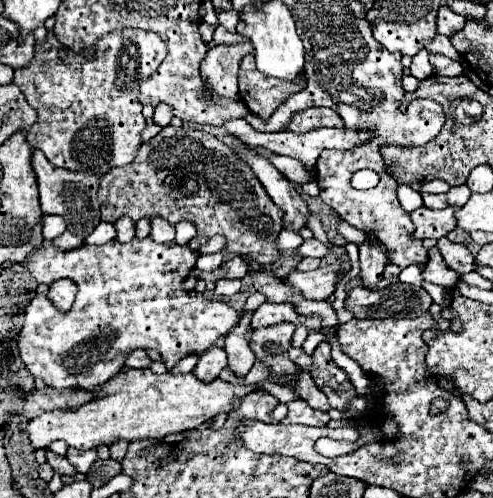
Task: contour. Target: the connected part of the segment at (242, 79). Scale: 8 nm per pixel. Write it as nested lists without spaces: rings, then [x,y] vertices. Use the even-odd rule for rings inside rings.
[[[247,54],[241,60],[239,68],[239,95],[249,108],[249,112],[257,114],[263,120],[269,120],[269,116],[275,112],[277,106],[285,102],[285,98],[305,88],[305,80],[305,74],[299,74],[291,82],[269,78],[257,70],[255,54]]]

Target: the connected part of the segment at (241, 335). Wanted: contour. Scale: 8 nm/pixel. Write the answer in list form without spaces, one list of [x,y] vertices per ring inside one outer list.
[[[243,312],[239,324],[225,336],[225,352],[229,356],[229,368],[237,376],[245,376],[255,362],[255,354],[249,346],[251,340],[251,312]]]

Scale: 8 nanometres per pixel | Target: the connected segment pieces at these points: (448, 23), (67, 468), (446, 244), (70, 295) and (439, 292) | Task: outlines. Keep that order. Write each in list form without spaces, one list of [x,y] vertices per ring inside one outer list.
[[[441,6],[439,14],[437,14],[437,32],[443,36],[453,36],[457,30],[461,30],[465,26],[467,18],[455,14],[449,6]]]
[[[47,450],[47,452],[45,452],[45,458],[47,458],[47,464],[49,464],[55,472],[59,472],[61,476],[63,476],[63,474],[75,474],[75,468],[69,464],[69,460],[65,460],[65,456],[57,456],[57,454],[53,454],[51,450]]]
[[[441,238],[437,242],[437,248],[447,264],[447,268],[451,268],[453,272],[457,272],[459,276],[465,274],[465,272],[471,272],[473,270],[473,254],[467,250],[465,244],[453,244],[451,240],[447,238]]]
[[[57,280],[49,286],[47,298],[53,302],[53,306],[59,312],[69,312],[69,308],[73,306],[75,294],[77,294],[77,286],[71,280]]]
[[[423,282],[423,288],[431,294],[431,298],[439,304],[439,306],[449,306],[453,302],[453,290],[451,288],[443,288],[431,282]]]

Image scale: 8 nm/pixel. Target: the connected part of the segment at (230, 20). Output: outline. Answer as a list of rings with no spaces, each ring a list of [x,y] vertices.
[[[219,10],[217,18],[219,18],[221,26],[225,26],[229,32],[235,32],[235,28],[239,24],[239,12],[237,10]]]

